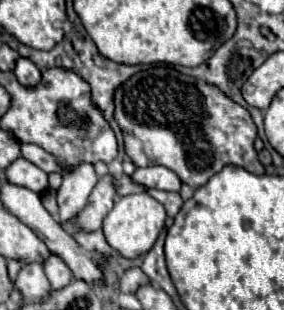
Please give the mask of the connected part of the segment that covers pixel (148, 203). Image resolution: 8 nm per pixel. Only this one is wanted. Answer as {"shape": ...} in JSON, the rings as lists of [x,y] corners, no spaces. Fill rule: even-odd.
{"shape":[[[148,192],[122,196],[116,200],[114,208],[104,218],[104,236],[108,244],[114,250],[118,250],[124,258],[138,258],[140,254],[146,254],[154,246],[158,234],[164,228],[164,220],[166,220],[164,206],[158,200],[154,200]]]}

